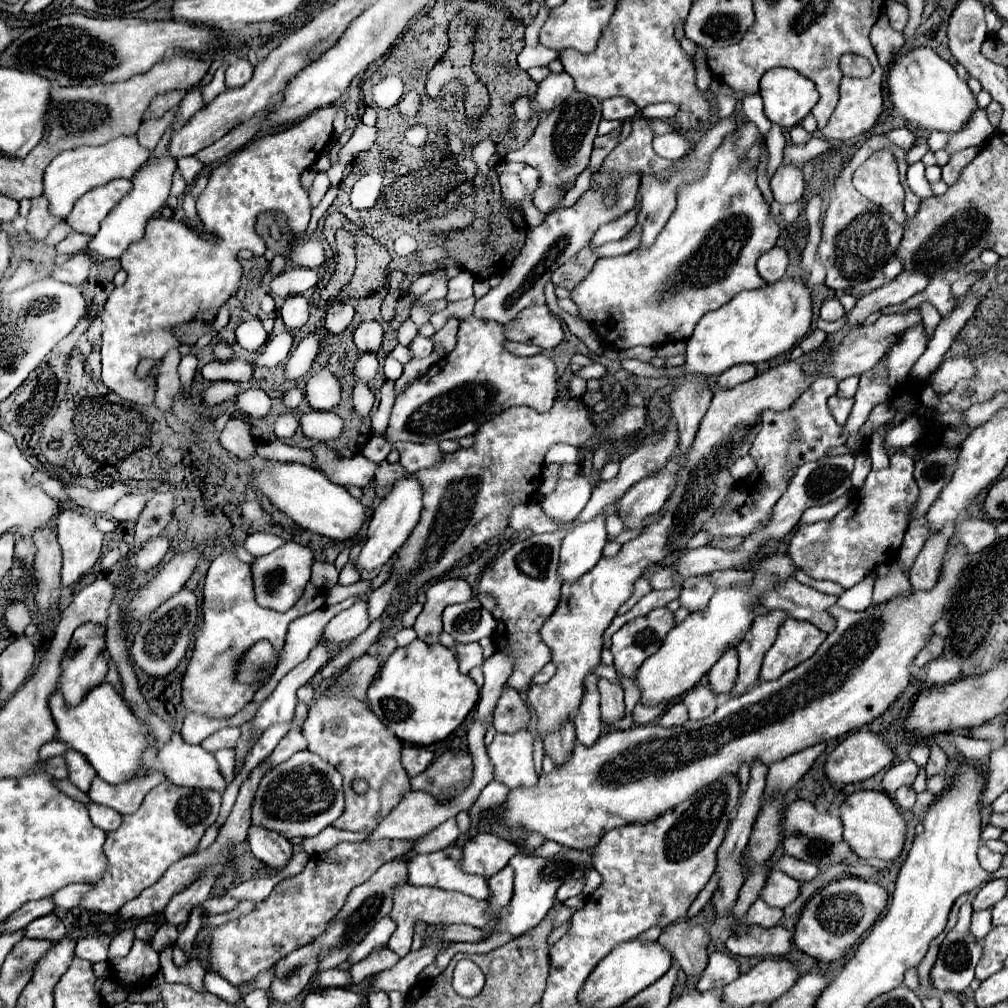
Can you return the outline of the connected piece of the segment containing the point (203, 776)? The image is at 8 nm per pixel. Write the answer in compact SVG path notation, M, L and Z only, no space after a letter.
M177 732L159 748L157 762L167 780L177 786L225 790L225 780L219 774L215 758L201 746L185 744Z

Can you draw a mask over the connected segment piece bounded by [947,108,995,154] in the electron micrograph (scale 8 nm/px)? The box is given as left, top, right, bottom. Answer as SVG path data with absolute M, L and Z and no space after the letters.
M975 110L971 114L971 118L965 122L965 126L951 134L951 140L949 140L949 146L947 146L947 152L953 154L957 150L963 150L963 148L969 148L969 146L981 146L985 144L991 136L993 136L993 126L989 124L987 120L987 114L985 110Z

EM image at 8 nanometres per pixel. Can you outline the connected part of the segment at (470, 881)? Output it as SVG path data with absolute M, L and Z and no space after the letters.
M447 846L431 854L415 854L407 860L409 884L433 886L441 890L457 890L477 900L489 900L491 888L483 876L465 874L459 870L461 848Z

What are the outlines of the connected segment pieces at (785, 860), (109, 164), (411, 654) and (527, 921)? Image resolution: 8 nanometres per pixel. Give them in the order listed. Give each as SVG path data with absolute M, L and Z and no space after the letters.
M787 854L779 856L777 868L779 868L781 872L793 876L795 880L801 880L801 882L813 880L813 878L819 874L819 870L817 870L815 864L805 864L805 862L801 862L801 860L793 858L793 856L787 856Z
M123 136L115 138L103 146L83 146L75 150L61 152L47 168L43 176L43 196L49 200L49 212L57 218L67 218L73 210L73 204L89 190L107 184L115 178L133 178L133 172L145 164L145 160L151 156L147 148L141 148L137 142L137 136Z
M413 640L409 646L397 648L387 658L387 662L381 668L379 678L369 686L367 698L371 702L371 710L381 718L385 726L393 730L393 734L399 740L405 740L415 746L429 746L447 738L465 720L465 716L473 710L473 706L479 700L479 686L469 676L463 676L459 672L457 656L453 650L441 644L427 646L421 640Z
M565 848L561 854L553 858L541 858L541 856L529 856L529 854L515 854L509 864L515 870L515 894L509 904L509 914L501 918L497 924L499 932L509 932L513 936L521 936L523 932L535 928L547 914L547 910L553 906L553 898L557 888L563 884L563 878L581 878L585 876L585 868L591 866L591 850L569 850Z

